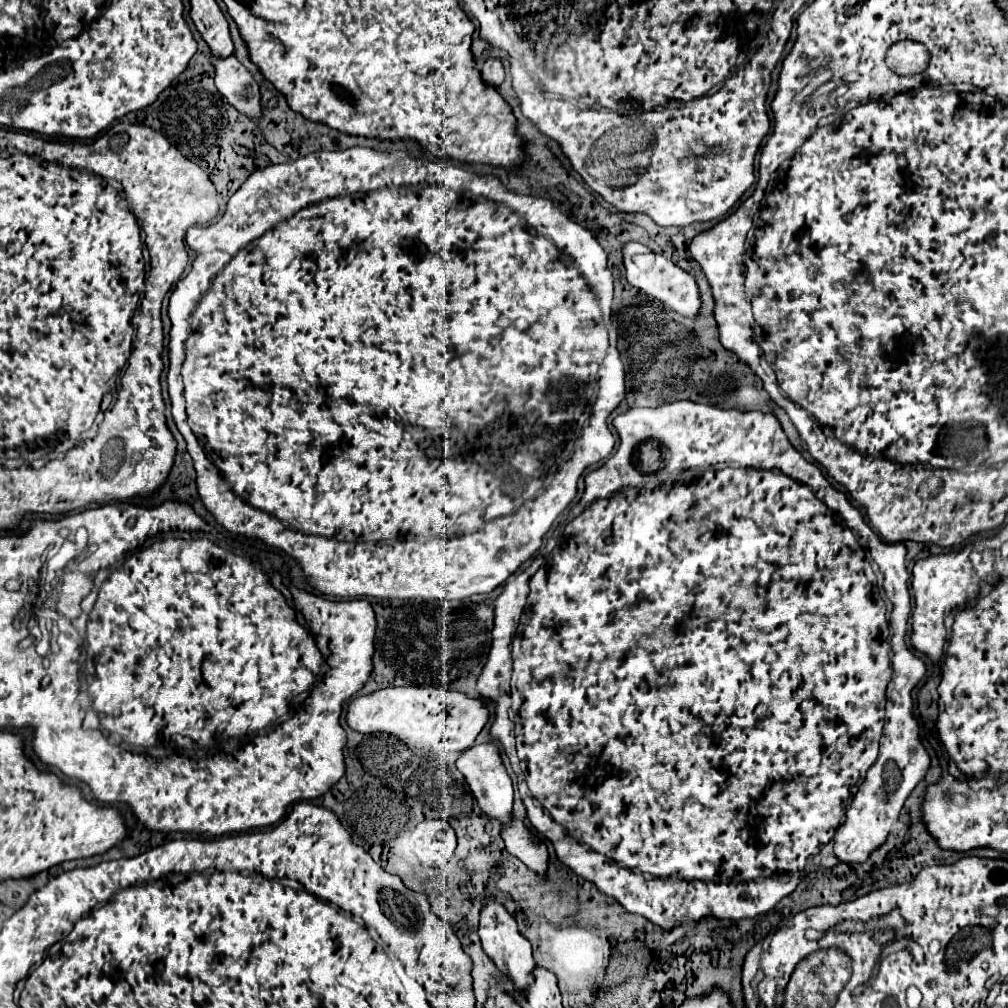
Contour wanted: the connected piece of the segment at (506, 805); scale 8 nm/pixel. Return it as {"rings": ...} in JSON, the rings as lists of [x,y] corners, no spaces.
{"rings":[[[492,743],[474,745],[466,753],[460,755],[460,759],[456,761],[456,767],[464,775],[482,815],[486,815],[488,819],[496,819],[502,825],[508,825],[512,821],[512,779],[508,777],[502,765],[498,747]]]}

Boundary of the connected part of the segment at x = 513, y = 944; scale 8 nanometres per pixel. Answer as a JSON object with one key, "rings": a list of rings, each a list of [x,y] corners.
{"rings":[[[496,901],[488,903],[482,907],[482,917],[480,917],[480,929],[478,929],[478,935],[480,935],[480,941],[482,941],[482,947],[486,951],[486,955],[496,963],[496,967],[506,973],[516,989],[526,995],[528,993],[528,987],[532,983],[532,971],[536,969],[536,963],[532,959],[532,947],[528,943],[528,939],[524,939],[520,933],[518,933],[518,927],[516,927],[516,921],[514,917]]]}

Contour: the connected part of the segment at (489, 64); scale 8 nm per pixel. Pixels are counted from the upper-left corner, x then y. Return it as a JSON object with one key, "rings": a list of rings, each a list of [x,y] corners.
{"rings":[[[490,57],[482,63],[482,79],[496,87],[504,81],[504,63],[500,57]]]}

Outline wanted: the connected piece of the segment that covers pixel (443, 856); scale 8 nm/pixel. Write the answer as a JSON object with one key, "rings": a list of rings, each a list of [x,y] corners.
{"rings":[[[422,821],[412,833],[412,851],[428,867],[450,863],[456,849],[456,835],[448,821]]]}

